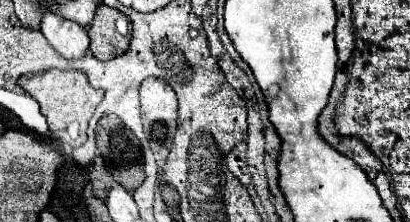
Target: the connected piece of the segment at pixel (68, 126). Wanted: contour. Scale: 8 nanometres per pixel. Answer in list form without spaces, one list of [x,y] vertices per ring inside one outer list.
[[[46,70],[38,76],[22,76],[18,78],[18,86],[28,92],[32,98],[38,100],[42,114],[48,120],[48,128],[54,134],[54,138],[64,144],[66,148],[78,148],[86,142],[86,128],[88,120],[92,118],[96,106],[104,98],[104,90],[96,90],[90,86],[88,76],[80,70]]]

